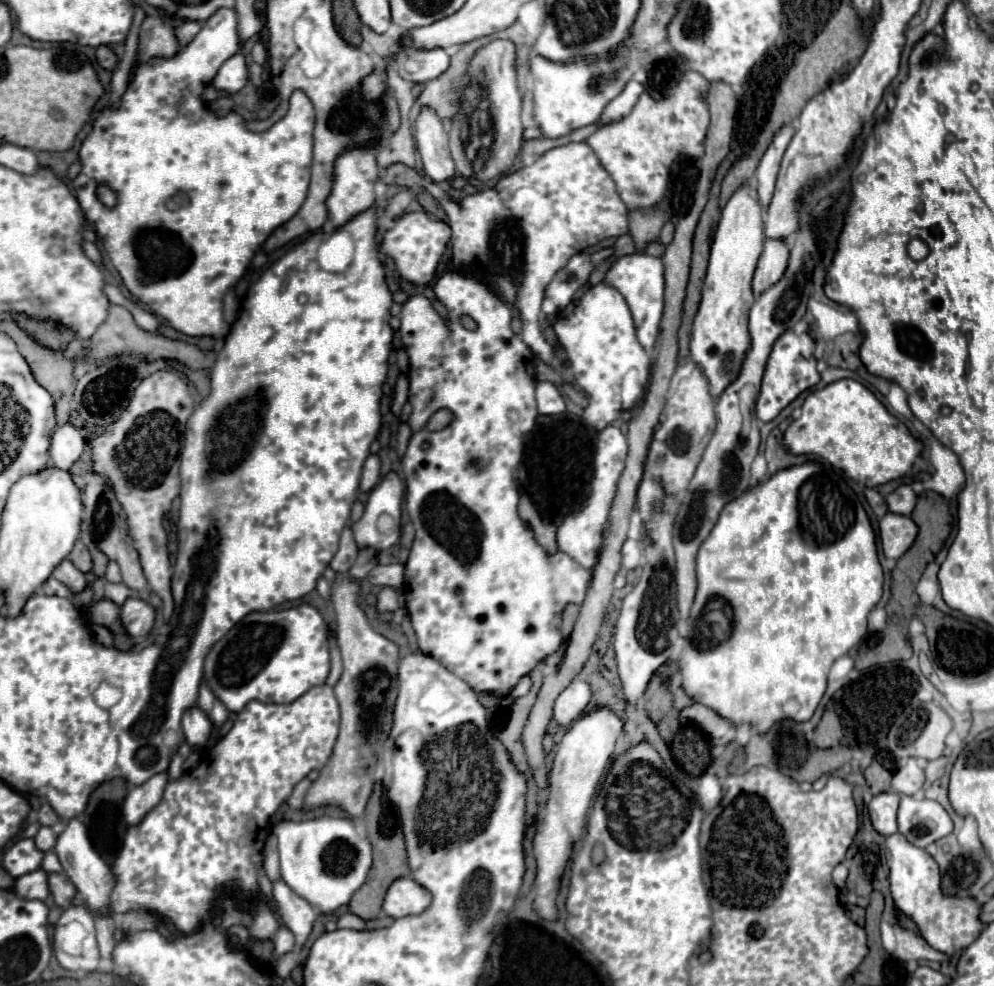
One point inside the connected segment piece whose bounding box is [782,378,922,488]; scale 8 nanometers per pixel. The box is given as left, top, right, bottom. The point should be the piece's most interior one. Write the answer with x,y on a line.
844,423

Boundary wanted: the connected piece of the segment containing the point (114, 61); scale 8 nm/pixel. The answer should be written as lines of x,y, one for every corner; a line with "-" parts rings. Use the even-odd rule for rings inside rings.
98,46
96,58
98,58
98,64
106,70
114,70
118,66
118,56
114,54
114,50
110,46

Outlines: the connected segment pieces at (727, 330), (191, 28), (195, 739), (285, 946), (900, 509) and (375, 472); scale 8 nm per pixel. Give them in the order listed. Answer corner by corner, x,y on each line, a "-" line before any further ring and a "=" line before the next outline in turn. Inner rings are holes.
746,182
742,188
738,188
732,198
728,200
726,208
722,210
714,242
710,248
710,264
708,264
708,274
704,280
702,288
702,302
698,308
698,314
694,318
692,325
692,338
690,338
690,358
692,362
702,370
702,376
708,382
710,394
718,398
740,374
746,352
750,350
750,332
748,332
748,312
754,302
754,292
752,292
752,276
756,270
756,262
762,254
762,244
764,244
764,210
760,202
756,200
752,182
=
182,22
176,30
174,30
174,36
178,40
178,46
180,50
184,50
188,46
188,42
198,34
200,30
200,22
=
194,706
182,716
182,730
190,746
202,746
210,738
212,722
206,718
206,714
202,714
202,710
198,710
198,706
=
284,924
278,928
278,932
276,932
276,936
272,938
272,942
274,942
274,954
276,954
276,956
286,954
286,952
290,952
290,950
296,946
294,934
292,934
=
902,484
902,486
898,486
894,492
890,492
886,496
886,504
888,504
890,512
910,516
910,512
914,510
914,504
916,504
916,494
912,492
910,486
=
370,454
364,462
362,478
360,478
360,492
370,492
380,478
380,458
376,454

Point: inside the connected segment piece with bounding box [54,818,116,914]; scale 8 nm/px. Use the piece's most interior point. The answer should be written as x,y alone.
82,864

